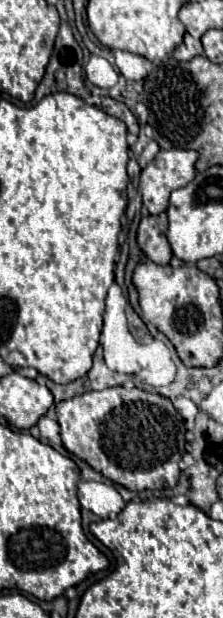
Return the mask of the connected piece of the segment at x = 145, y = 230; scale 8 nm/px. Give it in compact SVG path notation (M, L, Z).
M146 216L138 226L138 246L156 264L168 264L172 258L172 248L166 240L168 216Z

